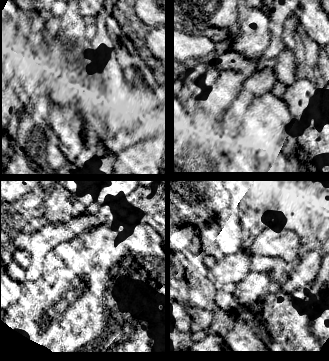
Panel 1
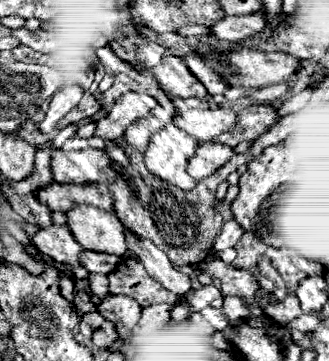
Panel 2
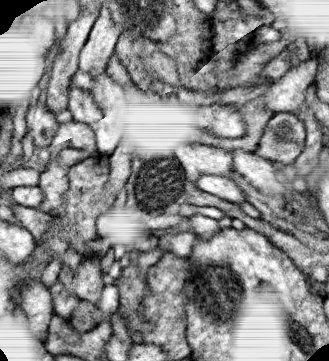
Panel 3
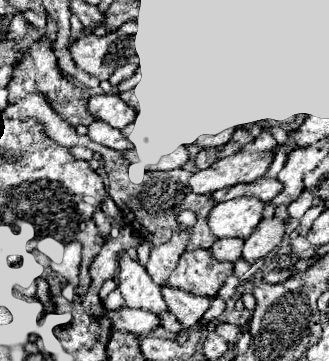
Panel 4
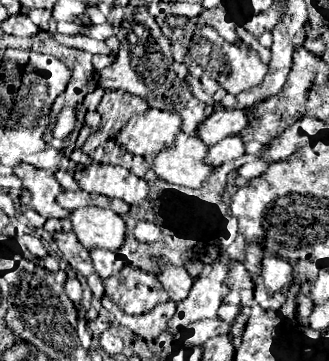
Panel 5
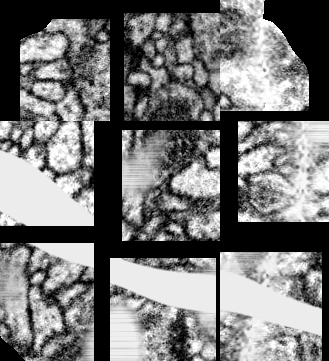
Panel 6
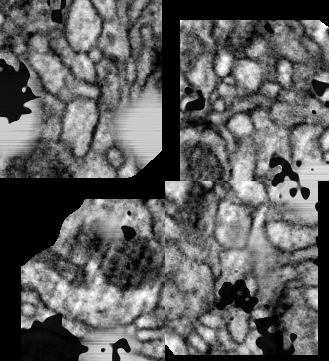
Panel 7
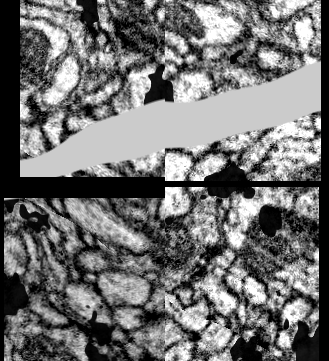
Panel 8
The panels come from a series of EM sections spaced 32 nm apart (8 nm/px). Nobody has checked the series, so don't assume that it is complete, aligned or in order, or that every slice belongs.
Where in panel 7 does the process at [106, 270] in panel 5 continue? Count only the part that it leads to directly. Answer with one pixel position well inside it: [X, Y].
[105, 3]

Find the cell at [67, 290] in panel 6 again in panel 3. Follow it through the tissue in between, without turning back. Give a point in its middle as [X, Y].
[118, 74]

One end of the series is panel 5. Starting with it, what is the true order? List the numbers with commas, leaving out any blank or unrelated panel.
5, 4, 8, 1, 2, 7, 3, 6

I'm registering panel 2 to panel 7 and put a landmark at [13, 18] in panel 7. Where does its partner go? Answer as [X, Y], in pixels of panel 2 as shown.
[141, 176]

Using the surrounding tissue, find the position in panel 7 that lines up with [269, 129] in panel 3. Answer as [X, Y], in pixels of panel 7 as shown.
[246, 233]

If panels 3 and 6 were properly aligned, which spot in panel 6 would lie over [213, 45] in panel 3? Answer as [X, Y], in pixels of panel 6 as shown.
[180, 360]

